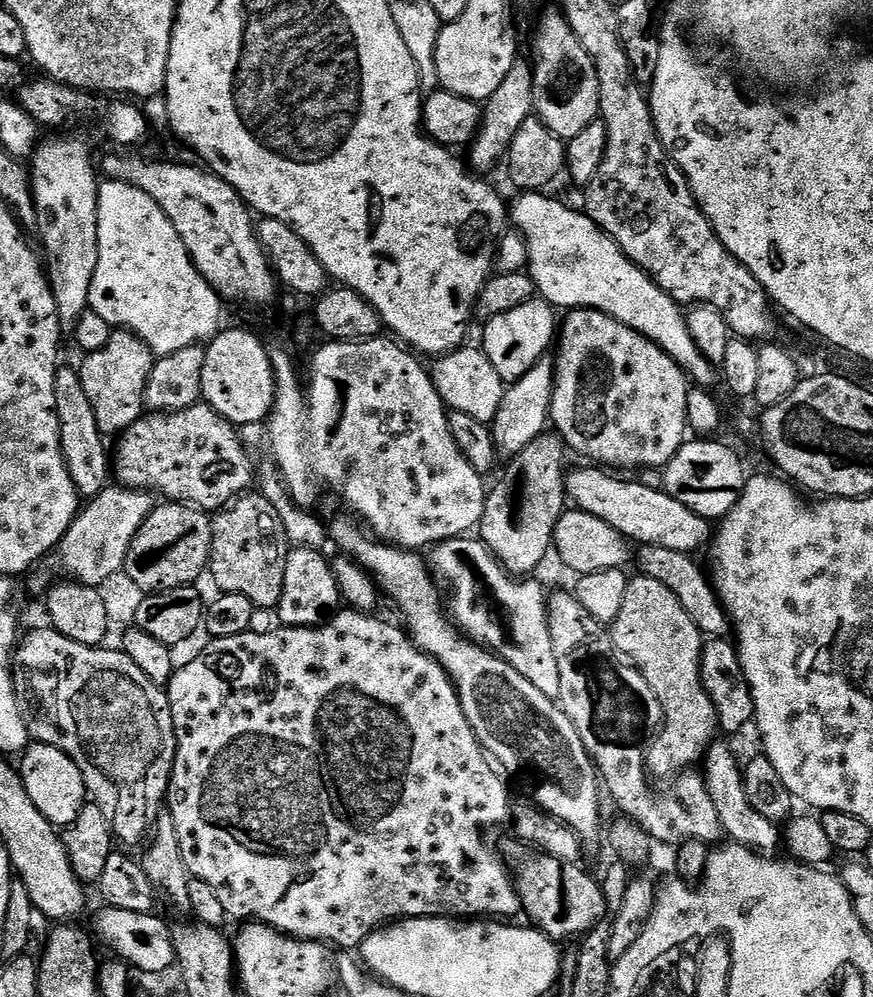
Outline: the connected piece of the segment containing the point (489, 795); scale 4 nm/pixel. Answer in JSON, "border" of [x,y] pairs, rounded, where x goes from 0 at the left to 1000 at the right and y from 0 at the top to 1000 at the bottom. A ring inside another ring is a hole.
{"border":[[[417,612],[394,613],[399,614],[386,613],[355,630],[316,628],[313,634],[285,632],[268,636],[268,640],[246,640],[230,658],[216,666],[207,665],[194,680],[190,693],[202,733],[202,759],[190,812],[197,818],[204,853],[216,880],[236,885],[250,897],[250,905],[262,920],[307,927],[341,943],[364,943],[391,953],[407,952],[430,932],[459,921],[590,920],[586,918],[595,916],[597,909],[588,876],[582,876],[572,857],[550,836],[550,830],[573,826],[581,818],[583,821],[582,790],[550,749],[538,724],[534,724],[518,682],[499,662],[477,651],[462,629],[452,630]],[[307,673],[312,673],[312,694],[298,698],[307,690]]]}

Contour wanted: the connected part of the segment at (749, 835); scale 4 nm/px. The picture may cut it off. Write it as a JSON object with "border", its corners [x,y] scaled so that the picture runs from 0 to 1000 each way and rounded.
{"border":[[[816,744],[811,746],[809,753],[804,758],[804,779],[806,788],[813,798],[813,804],[818,804],[818,812],[821,813],[825,821],[825,828],[828,838],[840,847],[850,847],[855,851],[860,851],[871,857],[884,857],[889,850],[895,850],[896,839],[891,834],[890,827],[877,821],[868,812],[855,804],[852,795],[852,781],[850,779],[850,770],[843,766],[843,758],[829,746]]]}

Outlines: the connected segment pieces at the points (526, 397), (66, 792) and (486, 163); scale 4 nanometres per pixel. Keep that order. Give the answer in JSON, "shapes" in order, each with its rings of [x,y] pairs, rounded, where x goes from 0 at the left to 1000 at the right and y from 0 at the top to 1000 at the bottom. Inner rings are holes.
{"shapes":[[[[617,363],[598,379],[585,382],[577,390],[575,407],[570,407],[570,415],[566,415],[561,426],[564,443],[569,458],[585,459],[617,439],[624,436],[630,425],[630,408],[632,406],[633,366]],[[624,428],[624,429],[623,429]]],[[[33,745],[21,762],[21,773],[30,790],[30,796],[39,808],[65,831],[72,832],[90,818],[102,801],[101,792],[95,784],[94,773],[66,748]]],[[[592,58],[584,66],[584,74],[575,78],[575,86],[561,94],[559,100],[553,101],[550,130],[538,145],[541,151],[540,168],[546,174],[559,175],[568,163],[576,161],[582,154],[582,147],[593,134],[593,126],[603,122],[612,112],[612,86],[609,85],[609,66],[604,59]]]]}

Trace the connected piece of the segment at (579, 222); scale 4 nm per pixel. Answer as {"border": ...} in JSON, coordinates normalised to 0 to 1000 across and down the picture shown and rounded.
{"border":[[[622,192],[600,193],[591,202],[584,205],[584,221],[590,232],[600,238],[600,246],[605,248],[604,274],[609,278],[615,294],[632,306],[633,310],[659,311],[661,309],[679,309],[682,313],[694,315],[718,329],[724,329],[732,337],[739,337],[747,345],[751,345],[778,369],[782,369],[798,386],[811,387],[818,377],[818,365],[810,357],[805,357],[790,339],[790,331],[786,324],[785,314],[780,306],[765,298],[746,277],[735,272],[722,259],[715,257],[715,252],[683,227],[668,212],[659,213],[649,209],[641,201],[631,201],[623,197]]]}

